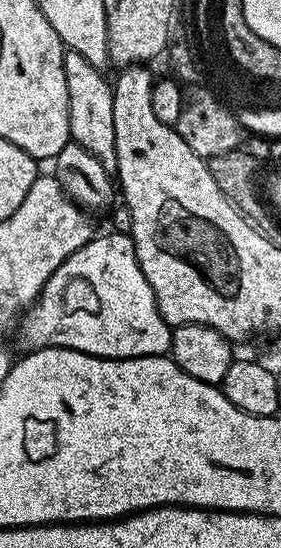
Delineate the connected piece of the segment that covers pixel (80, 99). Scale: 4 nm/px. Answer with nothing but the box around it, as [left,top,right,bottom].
[64,50,117,172]

